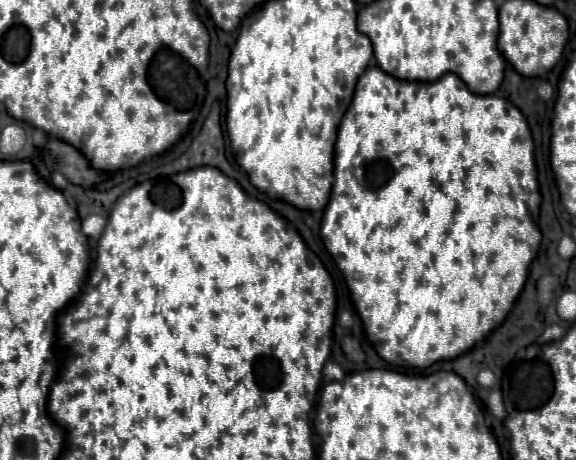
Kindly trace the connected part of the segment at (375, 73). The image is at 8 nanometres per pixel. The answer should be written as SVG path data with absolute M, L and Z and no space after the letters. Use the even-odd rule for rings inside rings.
M368 68L360 76L356 94L338 130L338 140L334 146L332 198L324 210L320 232L326 250L332 254L336 266L348 282L366 338L376 348L380 358L396 366L428 368L438 360L452 360L468 352L504 322L524 288L542 237L538 225L541 195L532 150L534 144L530 128L520 110L504 98L472 94L456 74L444 74L436 82L404 82L382 72L380 68ZM436 114L442 114L442 122L436 122ZM464 154L466 162L452 162L452 158L464 158Z

